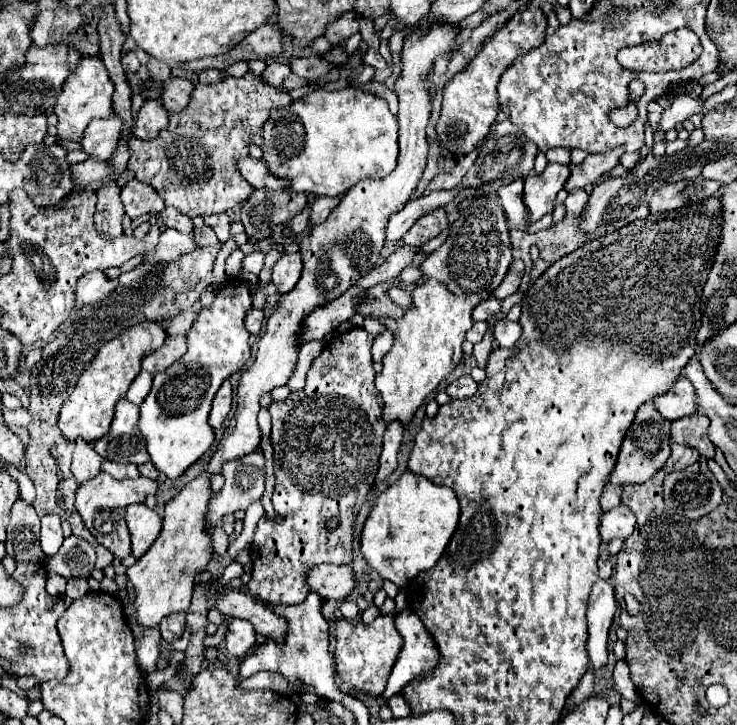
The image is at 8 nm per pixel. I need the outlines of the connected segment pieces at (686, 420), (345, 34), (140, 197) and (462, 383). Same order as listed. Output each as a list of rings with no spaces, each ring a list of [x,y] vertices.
[[[700,413],[676,419],[672,423],[672,441],[694,447],[700,451],[702,457],[712,459],[714,457],[714,445],[710,443],[710,439],[706,435],[708,425],[710,425],[708,417],[704,417]]]
[[[350,11],[346,15],[342,15],[340,19],[336,19],[328,31],[326,31],[326,39],[332,43],[332,45],[340,45],[342,41],[346,41],[348,37],[356,35],[358,33],[358,13],[356,11]]]
[[[128,181],[120,191],[120,199],[130,219],[144,213],[160,213],[164,209],[164,199],[152,189],[152,185],[142,181]]]
[[[464,375],[464,377],[458,377],[454,383],[450,383],[446,387],[446,393],[454,399],[466,399],[466,397],[472,397],[474,393],[478,391],[478,383],[470,377],[470,375]]]

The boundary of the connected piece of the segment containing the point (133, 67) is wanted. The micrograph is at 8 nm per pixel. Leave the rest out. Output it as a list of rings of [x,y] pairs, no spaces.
[[[128,51],[128,53],[122,57],[122,67],[124,67],[128,73],[138,73],[138,71],[140,71],[140,61],[138,61],[136,53]]]

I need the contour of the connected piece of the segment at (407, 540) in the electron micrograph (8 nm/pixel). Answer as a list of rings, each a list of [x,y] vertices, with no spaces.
[[[406,471],[394,485],[390,485],[380,497],[378,505],[372,507],[364,531],[362,531],[362,555],[366,557],[368,565],[376,569],[384,579],[392,581],[396,587],[408,585],[412,577],[416,577],[422,571],[428,571],[436,565],[436,561],[442,557],[452,533],[456,531],[460,517],[460,503],[456,493],[450,487],[436,485],[428,481],[422,475],[416,475],[412,471]]]

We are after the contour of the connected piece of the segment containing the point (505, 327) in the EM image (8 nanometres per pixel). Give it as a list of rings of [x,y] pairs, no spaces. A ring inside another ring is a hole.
[[[500,319],[494,327],[494,337],[500,347],[514,347],[520,339],[520,323]]]

